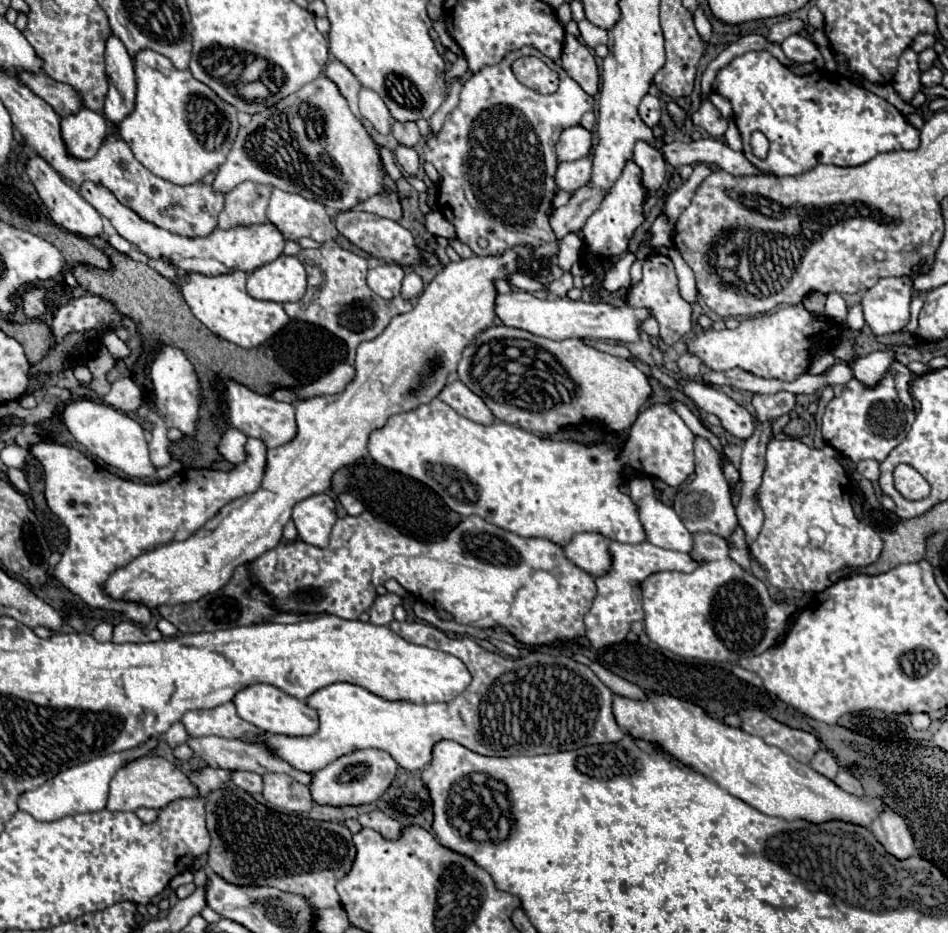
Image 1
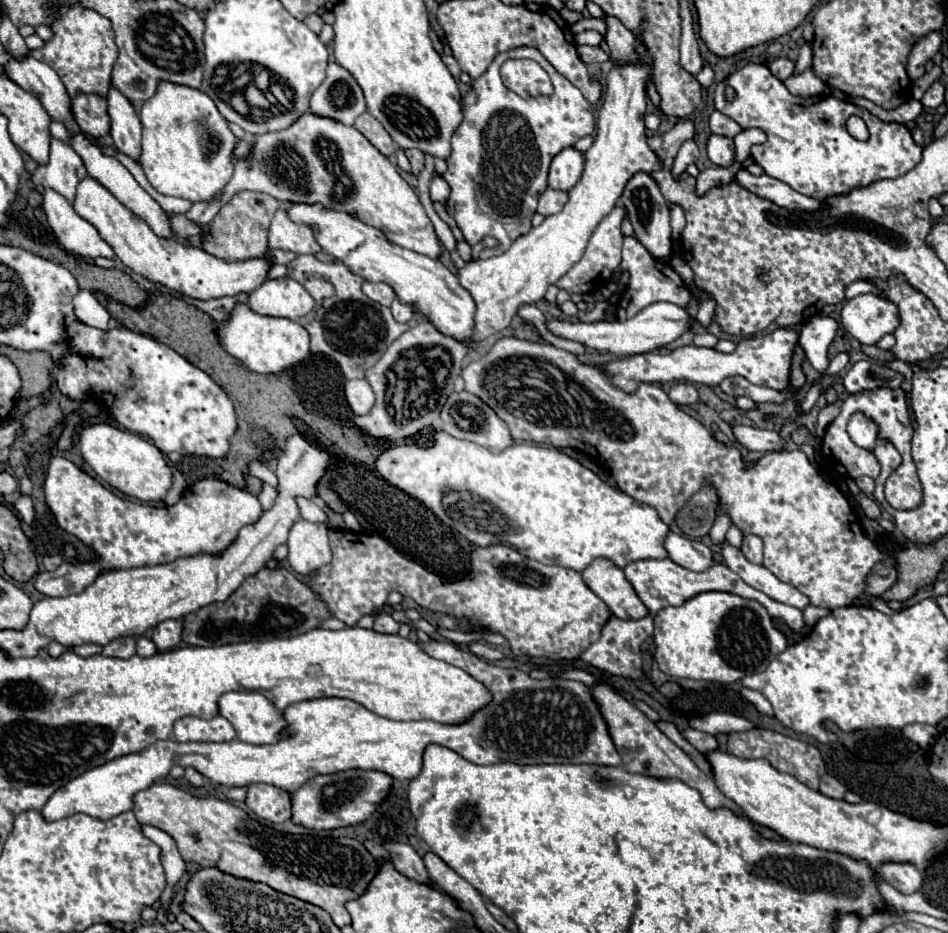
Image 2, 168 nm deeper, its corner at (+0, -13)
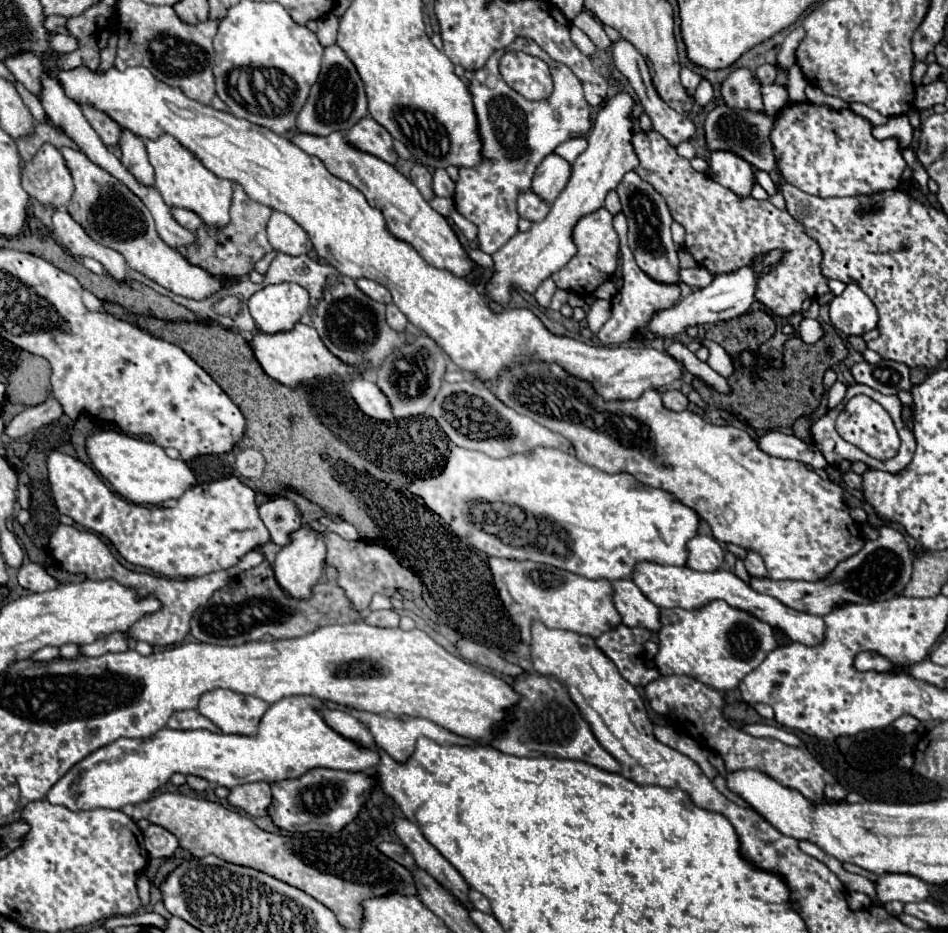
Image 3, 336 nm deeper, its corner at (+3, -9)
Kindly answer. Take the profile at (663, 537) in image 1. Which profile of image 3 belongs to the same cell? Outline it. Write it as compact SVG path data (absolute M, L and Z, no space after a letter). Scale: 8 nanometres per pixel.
M696 535L688 543L688 567L696 571L716 571L724 563L724 549L714 537Z

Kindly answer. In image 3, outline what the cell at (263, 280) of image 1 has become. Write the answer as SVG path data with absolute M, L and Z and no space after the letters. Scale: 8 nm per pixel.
M296 283L266 285L256 291L248 309L260 333L272 335L290 331L308 307L308 291Z

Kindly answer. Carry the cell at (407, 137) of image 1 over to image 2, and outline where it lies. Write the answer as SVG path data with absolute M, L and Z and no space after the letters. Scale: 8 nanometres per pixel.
M407 149L405 155L407 155L407 159L411 161L411 169L413 169L413 173L419 175L419 171L423 169L423 153L421 153L419 149Z

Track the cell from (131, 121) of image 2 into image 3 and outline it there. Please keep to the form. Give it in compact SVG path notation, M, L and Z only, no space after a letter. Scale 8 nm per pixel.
M122 131L120 151L122 151L122 165L134 175L134 179L142 185L152 187L154 185L154 167L148 161L142 139L130 131Z

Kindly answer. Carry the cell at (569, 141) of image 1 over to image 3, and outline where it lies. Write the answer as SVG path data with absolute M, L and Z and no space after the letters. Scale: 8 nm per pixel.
M550 153L536 169L532 179L532 193L536 193L542 201L548 205L554 203L558 193L566 187L566 181L570 179L572 167L568 161L558 157L556 153Z

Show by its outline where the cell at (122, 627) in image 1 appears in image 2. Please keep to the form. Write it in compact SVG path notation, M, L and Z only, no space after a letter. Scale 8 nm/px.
M133 637L113 639L109 645L103 647L103 655L107 655L107 657L121 657L121 659L133 657L135 655L135 639Z

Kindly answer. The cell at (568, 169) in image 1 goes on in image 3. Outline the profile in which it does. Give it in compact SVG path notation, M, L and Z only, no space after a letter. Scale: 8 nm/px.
M532 191L518 195L516 205L518 205L518 215L532 223L542 221L542 217L546 217L546 213L550 211L550 207L544 201L540 201Z

